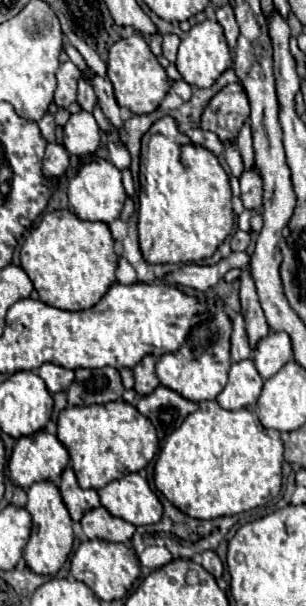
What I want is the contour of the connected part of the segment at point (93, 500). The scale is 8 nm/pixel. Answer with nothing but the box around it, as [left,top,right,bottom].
[60,468,100,522]

